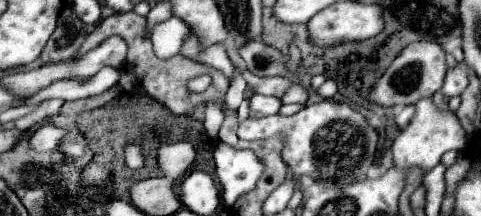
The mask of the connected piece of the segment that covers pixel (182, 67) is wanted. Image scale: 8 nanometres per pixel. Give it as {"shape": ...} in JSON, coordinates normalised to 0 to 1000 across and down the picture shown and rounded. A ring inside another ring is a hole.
{"shape":[[[225,88],[225,106],[262,106],[262,116],[279,116],[279,125],[262,125],[258,134],[258,181],[266,190],[266,273],[262,273],[262,319],[279,329],[287,375],[295,384],[295,403],[308,421],[308,440],[316,440],[324,468],[333,468],[341,495],[349,495],[362,532],[378,532],[391,505],[391,477],[403,468],[432,468],[432,458],[453,458],[466,468],[466,440],[474,421],[474,366],[445,310],[432,310],[424,292],[412,292],[403,273],[391,273],[383,255],[366,255],[358,273],[328,273],[316,236],[316,199],[312,181],[295,171],[295,134],[299,134],[299,88]],[[432,338],[441,356],[441,394],[424,421],[424,431],[395,431],[387,412],[387,375]]]}

